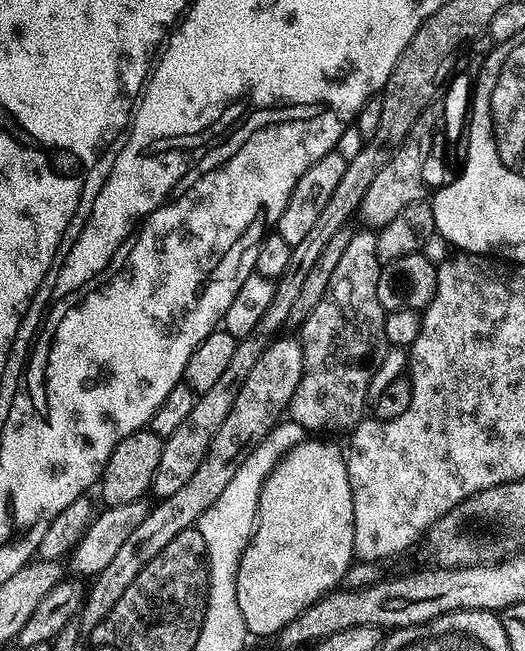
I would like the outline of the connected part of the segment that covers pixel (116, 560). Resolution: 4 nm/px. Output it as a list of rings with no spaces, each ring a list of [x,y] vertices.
[[[281,334],[266,346],[266,350],[262,350],[262,358],[258,358],[258,363],[250,369],[250,374],[246,374],[246,382],[242,382],[242,390],[238,390],[238,398],[234,398],[230,414],[226,414],[222,426],[218,426],[218,434],[214,434],[206,450],[206,458],[202,458],[202,466],[194,470],[190,482],[186,482],[182,490],[159,501],[155,505],[157,508],[153,507],[144,515],[140,525],[119,548],[118,554],[114,554],[110,566],[106,566],[106,570],[102,570],[91,581],[92,588],[90,584],[78,614],[81,633],[88,634],[95,628],[99,629],[110,610],[114,610],[114,602],[122,598],[126,586],[130,586],[130,582],[134,582],[134,578],[142,574],[142,566],[158,558],[158,554],[166,550],[166,545],[172,539],[178,538],[182,530],[193,527],[200,516],[210,510],[214,502],[218,502],[218,494],[222,494],[222,489],[230,483],[230,478],[234,478],[238,466],[246,462],[246,458],[260,443],[269,439],[268,431],[279,422],[283,412],[285,415],[289,411],[303,369],[302,346],[295,335]]]

